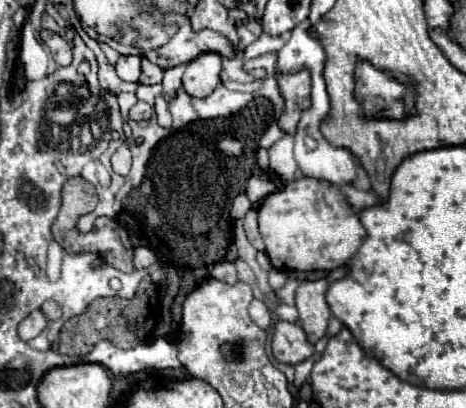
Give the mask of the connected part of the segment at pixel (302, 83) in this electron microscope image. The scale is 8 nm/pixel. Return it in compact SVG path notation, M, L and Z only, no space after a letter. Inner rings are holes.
M306 71L290 73L286 77L276 75L276 81L282 89L282 95L286 97L286 113L282 113L280 125L282 129L286 129L286 133L292 135L302 109L310 105L310 75Z

